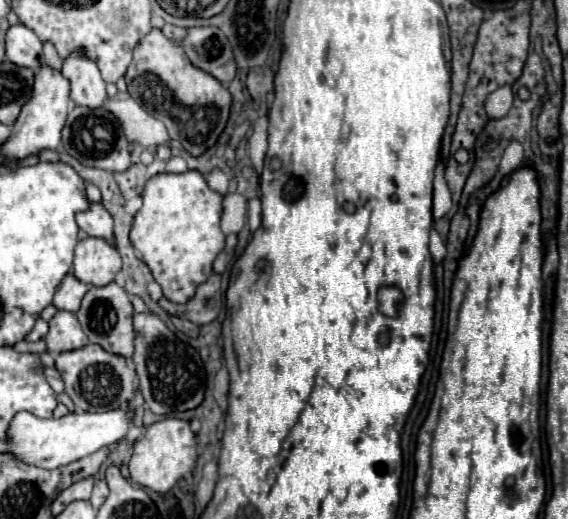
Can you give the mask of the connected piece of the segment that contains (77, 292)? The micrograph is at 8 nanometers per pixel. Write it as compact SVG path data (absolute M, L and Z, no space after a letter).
M70 271L62 283L58 285L56 289L56 295L54 295L54 305L60 309L60 311L70 311L70 313L76 313L76 309L80 309L80 301L84 297L84 293L88 291L88 285L84 285L82 281L78 281L74 277L74 273Z

